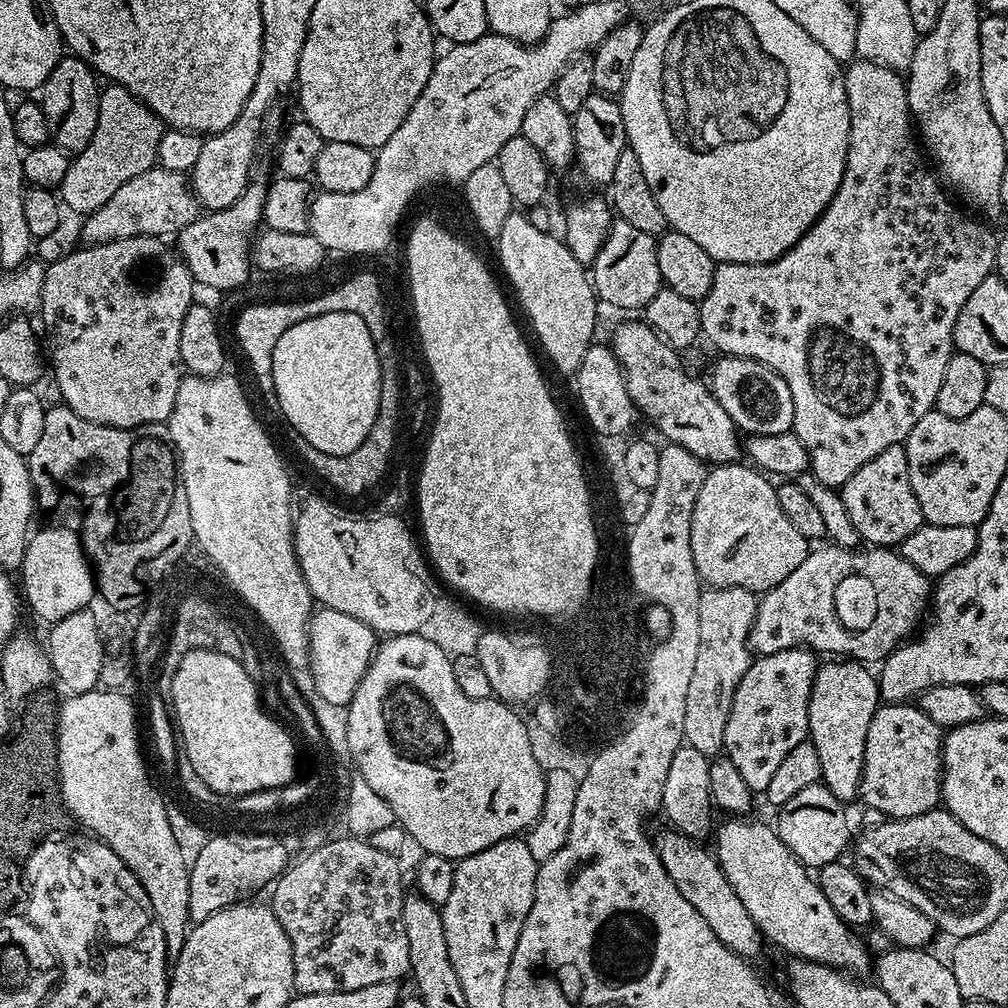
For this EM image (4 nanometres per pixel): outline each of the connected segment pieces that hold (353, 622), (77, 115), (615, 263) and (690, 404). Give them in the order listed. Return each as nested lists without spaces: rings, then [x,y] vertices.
[[[317,607],[308,622],[308,663],[317,694],[336,708],[347,706],[354,698],[354,690],[358,690],[358,682],[362,682],[377,647],[377,633],[366,626],[366,622],[358,622],[358,618],[342,614],[342,610]]]
[[[68,54],[60,59],[50,78],[46,78],[42,89],[42,107],[46,114],[49,141],[69,154],[86,150],[90,138],[94,138],[94,126],[98,126],[101,91],[102,84],[97,73],[93,72],[85,60],[75,54]]]
[[[616,218],[611,221],[608,236],[602,242],[597,256],[590,263],[592,289],[596,291],[601,305],[609,304],[612,308],[636,308],[643,310],[658,294],[662,286],[658,270],[657,237],[646,234],[630,222]]]
[[[643,319],[628,320],[616,328],[616,333],[610,339],[610,347],[618,358],[620,369],[624,372],[624,381],[628,387],[628,393],[633,404],[636,405],[639,415],[645,416],[658,431],[665,437],[667,443],[677,444],[690,454],[694,454],[699,460],[709,465],[735,464],[742,456],[742,436],[738,431],[736,423],[722,410],[722,406],[712,394],[711,387],[704,384],[696,376],[688,376],[684,364],[680,361],[681,353],[673,348],[667,340],[664,340]]]

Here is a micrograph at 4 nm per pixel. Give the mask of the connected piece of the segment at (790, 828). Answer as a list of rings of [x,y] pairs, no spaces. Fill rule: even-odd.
[[[823,782],[806,786],[806,790],[799,791],[794,794],[794,798],[790,798],[790,802],[779,805],[778,812],[780,817],[774,820],[776,833],[782,838],[782,842],[786,845],[795,856],[800,859],[801,864],[809,870],[818,870],[822,866],[826,866],[830,862],[840,860],[850,844],[850,836],[848,840],[848,816],[844,813],[845,805],[838,799],[834,798],[834,794],[830,794],[830,790]]]

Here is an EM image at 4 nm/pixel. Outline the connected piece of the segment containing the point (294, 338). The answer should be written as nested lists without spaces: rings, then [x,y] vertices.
[[[356,313],[318,314],[298,322],[298,326],[290,326],[290,330],[278,338],[272,359],[274,399],[304,444],[322,450],[322,454],[345,456],[366,442],[366,434],[370,434],[379,410],[380,358],[381,353],[370,338],[366,324]]]

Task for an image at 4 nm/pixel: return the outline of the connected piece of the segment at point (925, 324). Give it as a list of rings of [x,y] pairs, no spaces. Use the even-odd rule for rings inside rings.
[[[856,58],[844,68],[844,85],[850,110],[850,142],[846,154],[846,170],[842,174],[842,182],[834,198],[826,206],[824,213],[813,222],[810,230],[806,230],[800,241],[782,253],[777,260],[765,264],[717,263],[714,282],[704,299],[699,301],[700,331],[703,339],[708,339],[717,348],[717,353],[762,362],[767,368],[777,372],[786,382],[786,386],[790,386],[790,394],[794,398],[792,431],[798,438],[802,438],[802,446],[806,446],[809,469],[812,475],[818,478],[818,482],[837,490],[843,488],[850,474],[862,470],[862,466],[866,466],[870,458],[878,458],[878,454],[882,454],[882,450],[890,446],[903,444],[916,423],[935,409],[938,386],[942,386],[946,362],[954,351],[954,322],[958,322],[958,314],[962,314],[962,306],[966,306],[966,298],[974,294],[978,282],[993,275],[997,241],[994,232],[986,225],[979,224],[974,217],[967,216],[964,212],[959,212],[948,201],[949,193],[942,187],[941,181],[924,169],[924,164],[920,161],[921,149],[914,135],[914,121],[911,112],[908,111],[908,86],[905,77],[897,69]]]

